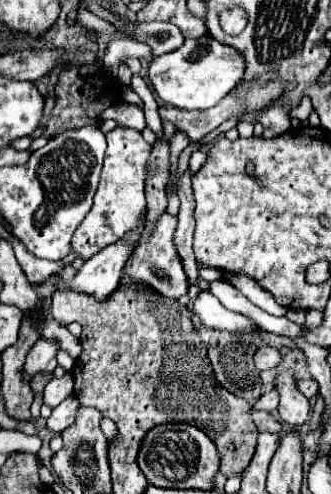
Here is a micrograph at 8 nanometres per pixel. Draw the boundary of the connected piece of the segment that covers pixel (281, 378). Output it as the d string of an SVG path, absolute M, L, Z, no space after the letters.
M284 371L278 375L276 389L280 391L278 411L280 411L282 423L286 423L294 431L298 431L308 421L310 405L308 405L308 399L296 389L296 381L292 377L292 371Z

